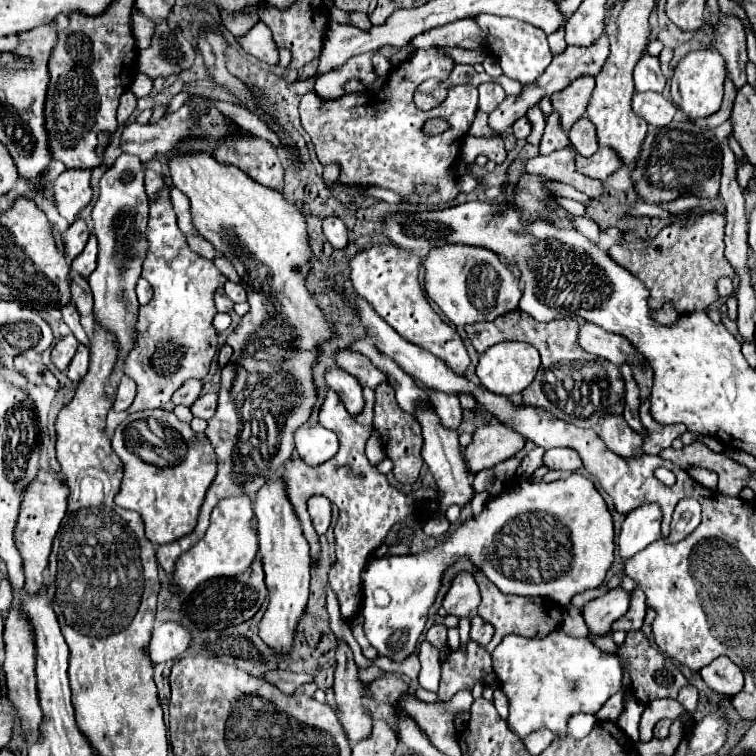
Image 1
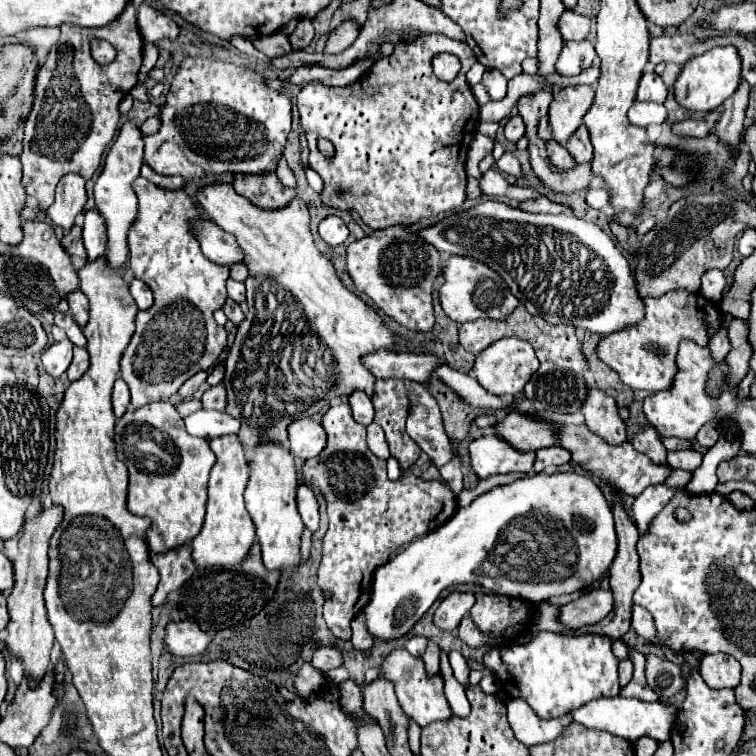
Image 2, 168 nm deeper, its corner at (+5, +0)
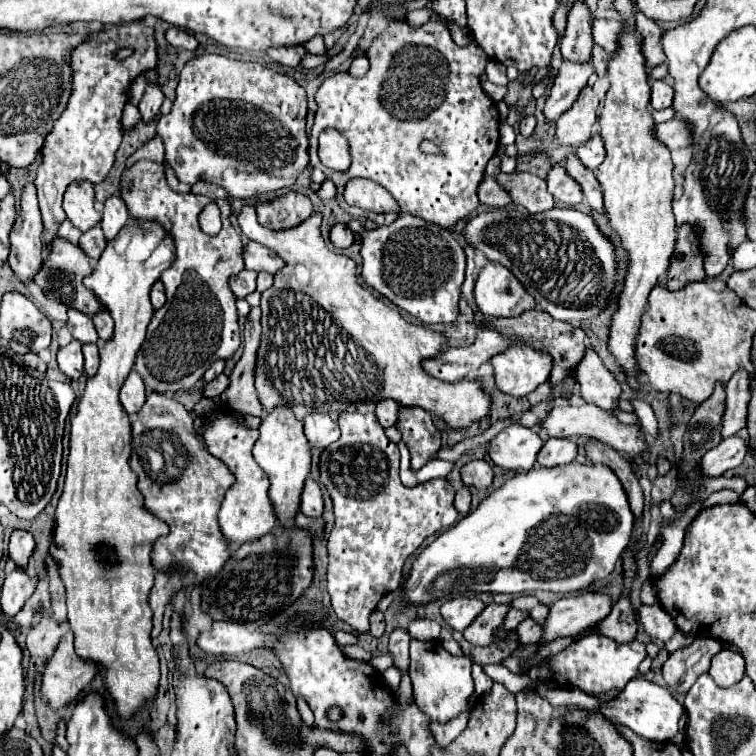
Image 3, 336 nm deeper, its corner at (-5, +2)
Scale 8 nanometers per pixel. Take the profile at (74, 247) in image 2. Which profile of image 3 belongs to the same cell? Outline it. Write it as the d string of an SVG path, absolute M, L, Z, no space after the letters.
M99 225L93 227L93 229L89 229L89 231L85 231L85 233L79 237L79 247L81 247L93 261L97 261L97 259L101 257L105 245L107 245L107 241L105 241L103 231L101 231Z

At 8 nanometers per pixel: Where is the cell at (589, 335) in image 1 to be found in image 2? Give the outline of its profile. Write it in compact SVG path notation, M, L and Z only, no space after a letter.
M675 289L663 297L645 297L645 317L625 327L617 333L601 339L597 353L603 363L617 371L619 379L631 389L643 389L649 393L667 391L673 387L673 377L677 373L675 355L683 339L693 341L701 347L707 347L711 337L721 329L723 311L717 309L717 303L705 299L699 293L689 293L685 289Z

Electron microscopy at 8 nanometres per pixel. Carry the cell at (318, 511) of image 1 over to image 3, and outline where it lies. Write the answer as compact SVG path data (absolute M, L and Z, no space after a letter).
M313 479L305 481L305 489L301 495L301 511L311 519L317 519L323 515L323 495L321 495L319 483L315 483Z

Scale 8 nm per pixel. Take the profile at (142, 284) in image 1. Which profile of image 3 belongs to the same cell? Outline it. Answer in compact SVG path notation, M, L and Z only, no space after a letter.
M157 281L151 287L151 303L153 303L155 309L159 309L165 303L165 289L163 289L163 283L161 281Z

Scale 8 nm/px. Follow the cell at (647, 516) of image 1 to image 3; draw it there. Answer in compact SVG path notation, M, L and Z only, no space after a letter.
M727 437L703 455L703 459L699 461L699 469L703 469L703 477L721 477L725 471L741 465L745 453L747 445L741 437Z

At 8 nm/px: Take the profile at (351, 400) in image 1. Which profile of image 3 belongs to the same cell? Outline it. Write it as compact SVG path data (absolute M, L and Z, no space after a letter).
M383 399L383 401L377 403L375 417L377 417L377 421L387 429L387 427L395 425L395 421L397 421L397 409L399 409L399 403L397 403L397 401Z

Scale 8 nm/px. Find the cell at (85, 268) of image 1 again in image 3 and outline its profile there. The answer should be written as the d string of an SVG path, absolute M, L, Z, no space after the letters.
M113 195L105 201L105 209L103 209L103 219L101 219L101 229L105 233L105 239L111 241L127 223L129 215L127 215L127 207L123 203L121 197Z

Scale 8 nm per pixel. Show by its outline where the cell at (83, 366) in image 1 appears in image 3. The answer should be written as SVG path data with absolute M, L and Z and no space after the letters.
M83 345L83 357L85 357L85 375L91 377L97 373L99 367L99 347L97 345Z

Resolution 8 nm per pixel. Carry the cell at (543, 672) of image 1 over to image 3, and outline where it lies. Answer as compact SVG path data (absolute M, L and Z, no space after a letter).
M591 633L591 635L585 635L583 639L579 639L577 643L573 643L571 647L539 661L539 665L551 665L555 669L557 685L569 685L569 687L577 687L589 695L591 693L601 695L601 693L609 693L613 689L617 689L617 691L623 689L627 685L627 681L631 681L637 675L637 667L643 659L645 659L643 643L631 641L627 645L619 645L617 641Z

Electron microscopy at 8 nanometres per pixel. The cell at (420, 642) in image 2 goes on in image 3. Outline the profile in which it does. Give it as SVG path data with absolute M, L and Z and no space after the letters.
M417 619L409 625L409 635L419 641L435 641L439 637L441 625L429 619Z

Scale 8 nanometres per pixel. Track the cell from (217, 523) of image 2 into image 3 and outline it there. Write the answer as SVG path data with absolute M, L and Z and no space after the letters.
M217 409L207 419L209 419L207 421L209 425L207 425L207 431L203 435L203 439L207 443L207 449L213 451L213 455L217 455L229 467L229 471L235 475L235 483L225 493L223 505L219 509L221 533L223 533L223 537L229 543L251 543L251 541L257 541L259 537L267 535L271 531L271 527L275 525L275 521L277 521L275 513L273 513L273 507L271 507L271 501L267 497L269 481L267 481L263 469L255 463L253 453L251 453L259 433L255 429L243 427L225 409Z

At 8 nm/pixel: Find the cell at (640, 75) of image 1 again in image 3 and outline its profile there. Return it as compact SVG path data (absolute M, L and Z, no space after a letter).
M653 81L651 83L651 107L665 109L671 107L673 101L673 87L667 81Z

